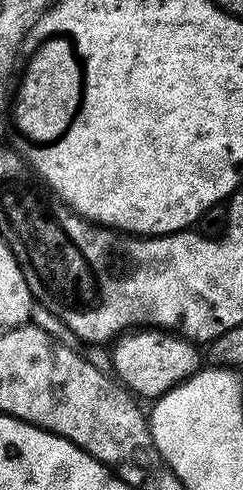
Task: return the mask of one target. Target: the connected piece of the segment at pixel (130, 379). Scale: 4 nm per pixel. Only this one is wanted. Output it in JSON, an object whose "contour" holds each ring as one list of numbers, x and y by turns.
{"contour":[[140,327,135,331,125,332,116,338,111,346,110,352,113,361,113,374,117,381,128,390,129,393,137,398,155,399,161,397,163,393,168,393,175,385,183,386,187,377,192,377,200,369,200,357,202,361,202,353,200,353,193,342,177,335,172,331,161,331,155,327]]}

